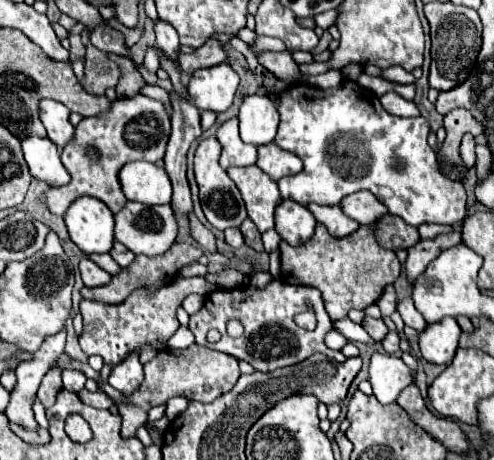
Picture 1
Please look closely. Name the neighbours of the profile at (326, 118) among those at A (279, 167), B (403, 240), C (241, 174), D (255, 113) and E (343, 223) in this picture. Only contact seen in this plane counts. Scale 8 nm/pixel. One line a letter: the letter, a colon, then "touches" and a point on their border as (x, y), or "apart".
A: touches (291, 153)
B: touches (403, 219)
C: touches (278, 189)
D: touches (278, 122)
E: touches (322, 203)

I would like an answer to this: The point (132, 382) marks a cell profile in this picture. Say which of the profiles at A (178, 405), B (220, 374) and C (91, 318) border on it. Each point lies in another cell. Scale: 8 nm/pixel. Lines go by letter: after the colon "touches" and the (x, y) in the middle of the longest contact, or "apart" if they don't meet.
A: apart
B: touches (141, 382)
C: touches (125, 359)

